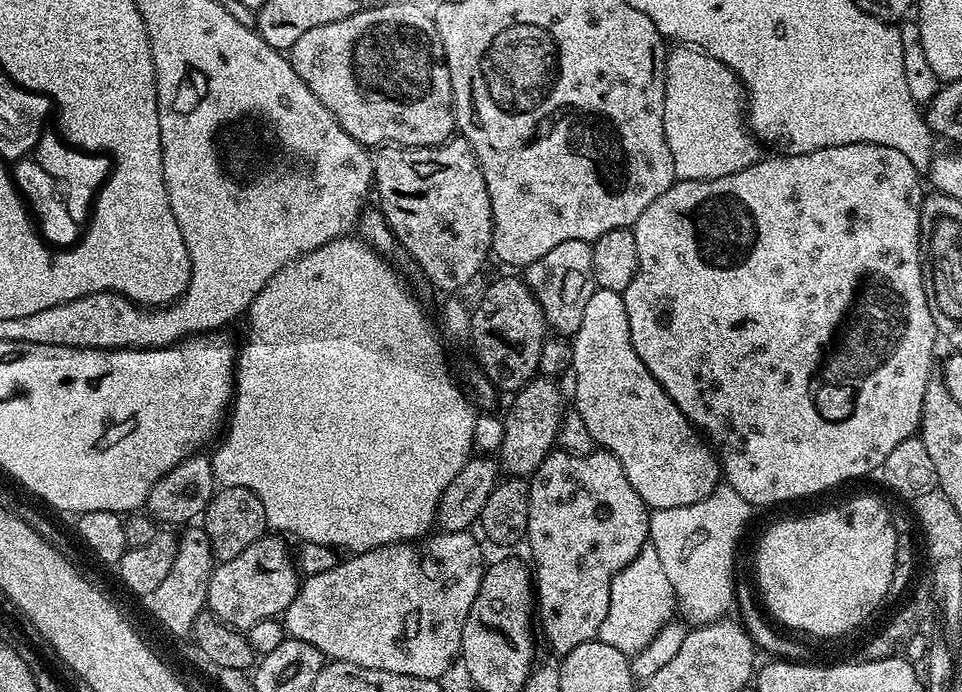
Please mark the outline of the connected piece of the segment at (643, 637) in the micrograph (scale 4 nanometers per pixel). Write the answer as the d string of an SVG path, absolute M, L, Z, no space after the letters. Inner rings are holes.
M630 566L612 580L611 601L608 603L609 623L623 624L624 632L615 639L616 648L627 656L644 651L650 642L665 631L664 626L678 612L678 601L663 569Z

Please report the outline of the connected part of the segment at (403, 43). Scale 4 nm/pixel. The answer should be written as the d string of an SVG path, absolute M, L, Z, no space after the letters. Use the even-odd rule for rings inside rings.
M388 4L385 8L372 8L364 14L363 12L357 13L356 16L346 19L342 23L308 30L306 34L302 34L302 38L298 38L298 42L290 49L290 59L298 78L302 78L302 82L306 82L306 86L314 94L314 98L318 98L318 102L322 102L322 106L326 106L326 110L330 110L330 114L334 114L334 118L342 126L342 130L346 130L346 134L350 134L359 144L365 145L369 149L376 150L381 146L395 146L400 150L409 150L408 148L430 148L432 150L451 141L457 131L450 70L446 66L446 54L442 46L442 38L436 29L436 21L431 15L427 16L422 9L415 8L412 4Z

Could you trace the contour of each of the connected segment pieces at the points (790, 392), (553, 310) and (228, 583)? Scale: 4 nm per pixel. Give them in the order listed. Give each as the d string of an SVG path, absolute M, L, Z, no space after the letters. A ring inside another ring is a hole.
M851 144L845 148L823 148L806 156L776 159L780 160L761 159L751 168L721 180L677 183L663 199L650 205L634 225L639 275L633 281L626 300L630 332L638 358L642 358L646 370L650 370L666 394L670 394L693 428L703 433L717 449L720 447L724 451L719 453L718 460L722 465L723 479L728 479L727 487L734 489L746 503L757 509L788 504L803 496L820 496L847 480L856 480L871 472L873 475L890 458L890 452L896 446L917 435L920 419L912 408L924 411L924 401L920 399L920 380L924 380L924 344L933 340L928 332L936 327L933 305L924 308L930 292L926 287L926 264L922 259L922 232L920 236L921 173L912 165L910 158L906 158L902 150L894 150L890 146ZM880 272L884 272L884 320L912 320L912 324L916 324L916 328L912 328L912 336L920 332L920 364L916 364L916 380L908 380L908 384L900 384L900 380L896 380L892 352L888 352L884 376L880 376L880 360L836 360L836 356L832 356L832 332L836 332L840 316L844 316L844 312L848 312L848 304L852 304L856 280L864 280L864 276L880 276Z
M580 242L563 244L546 254L544 259L529 264L526 275L527 286L544 311L547 327L564 338L578 333L584 325L587 307L598 291L593 249Z
M261 538L239 556L217 563L208 583L207 607L219 623L237 630L249 630L263 620L287 613L302 587L302 576L294 563L294 556L280 540Z

